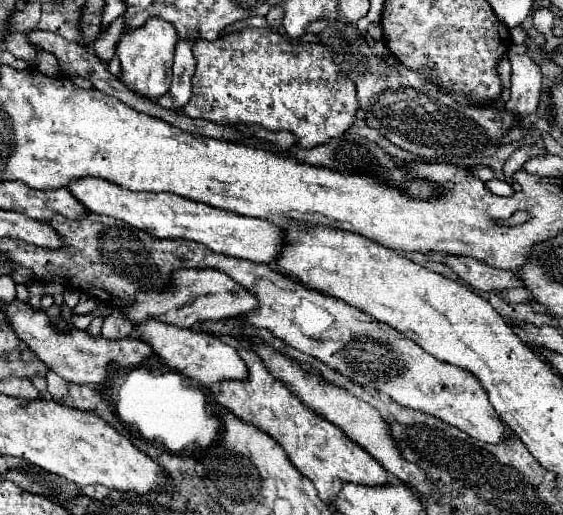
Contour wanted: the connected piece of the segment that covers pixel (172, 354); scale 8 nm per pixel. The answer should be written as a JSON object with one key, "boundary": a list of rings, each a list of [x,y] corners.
{"boundary":[[[146,320],[136,324],[136,332],[140,334],[140,340],[150,344],[154,354],[162,358],[162,362],[166,366],[170,366],[172,370],[208,386],[208,384],[216,384],[222,380],[238,380],[238,378],[246,378],[246,364],[244,360],[238,356],[238,352],[222,342],[218,336],[208,334],[208,332],[194,332],[190,328],[178,328],[166,322],[158,322],[158,320]]]}

